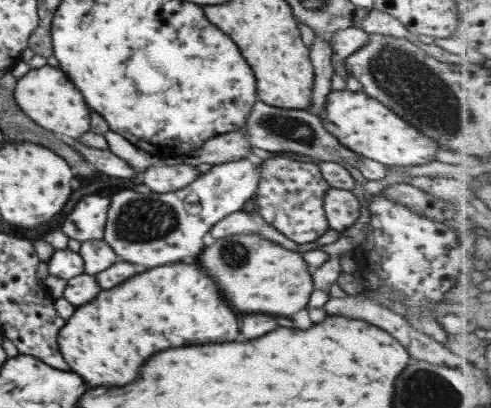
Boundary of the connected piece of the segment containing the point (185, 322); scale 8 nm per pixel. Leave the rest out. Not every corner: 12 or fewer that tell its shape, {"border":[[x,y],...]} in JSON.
{"border":[[198,265],[138,273],[57,333],[84,383],[130,383],[168,347],[226,343]]}

